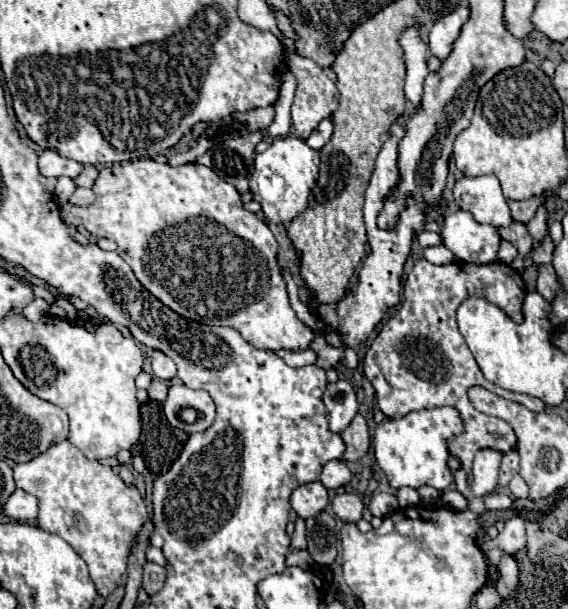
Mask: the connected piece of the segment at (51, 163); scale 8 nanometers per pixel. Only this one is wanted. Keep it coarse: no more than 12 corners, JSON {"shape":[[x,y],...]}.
{"shape":[[53,151],[39,155],[39,173],[45,177],[71,177],[83,165]]}

